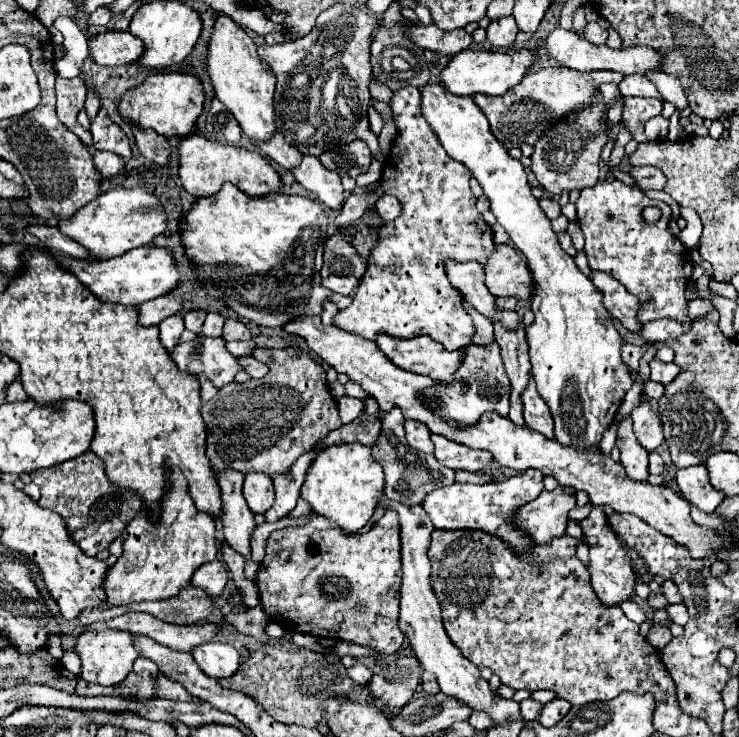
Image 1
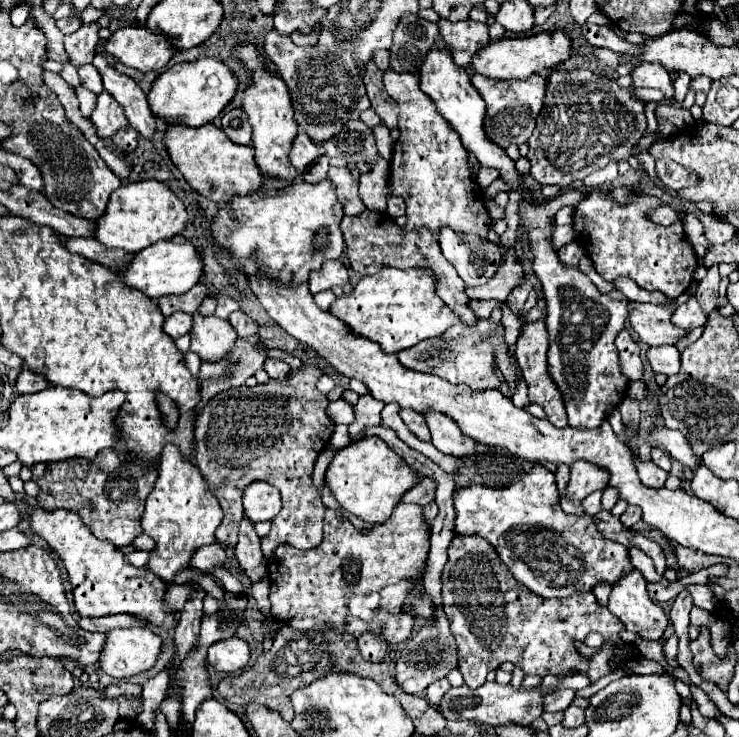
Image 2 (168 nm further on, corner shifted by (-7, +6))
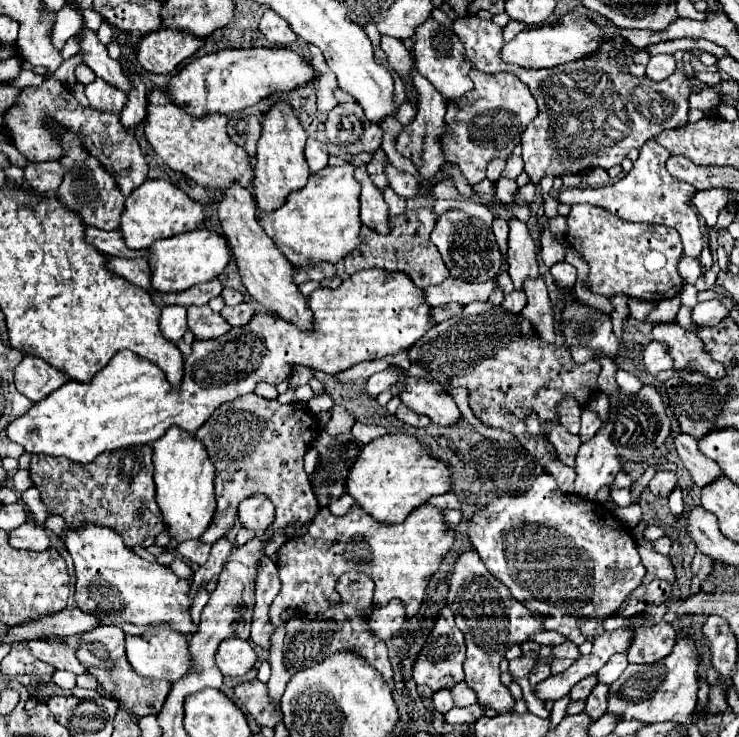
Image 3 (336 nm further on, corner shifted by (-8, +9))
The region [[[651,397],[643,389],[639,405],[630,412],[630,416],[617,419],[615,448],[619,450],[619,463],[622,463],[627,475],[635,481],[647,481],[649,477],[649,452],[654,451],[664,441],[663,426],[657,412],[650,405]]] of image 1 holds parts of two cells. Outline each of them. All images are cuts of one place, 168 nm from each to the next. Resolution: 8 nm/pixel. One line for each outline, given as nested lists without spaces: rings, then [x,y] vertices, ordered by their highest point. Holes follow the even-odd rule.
[[[643,389],[639,405],[630,412],[630,417],[634,423],[633,430],[638,442],[652,452],[665,441],[665,437],[661,419],[652,409],[650,399]]]
[[[630,416],[617,419],[615,448],[619,450],[619,463],[627,475],[635,481],[647,481],[649,477],[649,451],[638,442],[634,423]]]

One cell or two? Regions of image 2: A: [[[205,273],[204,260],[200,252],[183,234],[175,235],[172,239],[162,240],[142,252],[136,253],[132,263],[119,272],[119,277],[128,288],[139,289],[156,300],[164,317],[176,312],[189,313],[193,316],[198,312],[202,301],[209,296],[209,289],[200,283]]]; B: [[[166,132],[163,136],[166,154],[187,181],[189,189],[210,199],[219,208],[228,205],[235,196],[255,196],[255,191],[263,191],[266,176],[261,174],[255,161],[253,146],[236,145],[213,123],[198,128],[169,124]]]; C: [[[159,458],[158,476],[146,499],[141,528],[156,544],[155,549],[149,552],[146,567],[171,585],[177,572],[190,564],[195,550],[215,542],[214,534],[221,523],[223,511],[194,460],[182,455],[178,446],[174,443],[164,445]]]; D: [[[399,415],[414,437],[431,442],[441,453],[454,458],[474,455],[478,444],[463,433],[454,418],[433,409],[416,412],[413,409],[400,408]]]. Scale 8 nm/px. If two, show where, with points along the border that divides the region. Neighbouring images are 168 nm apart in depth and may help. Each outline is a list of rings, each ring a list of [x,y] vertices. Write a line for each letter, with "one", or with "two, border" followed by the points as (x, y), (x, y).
A: two, border (199, 283), (197, 282), (190, 289), (180, 294), (160, 296), (156, 300)
B: one
C: one
D: two, border (422, 412), (421, 414), (429, 430), (431, 441)

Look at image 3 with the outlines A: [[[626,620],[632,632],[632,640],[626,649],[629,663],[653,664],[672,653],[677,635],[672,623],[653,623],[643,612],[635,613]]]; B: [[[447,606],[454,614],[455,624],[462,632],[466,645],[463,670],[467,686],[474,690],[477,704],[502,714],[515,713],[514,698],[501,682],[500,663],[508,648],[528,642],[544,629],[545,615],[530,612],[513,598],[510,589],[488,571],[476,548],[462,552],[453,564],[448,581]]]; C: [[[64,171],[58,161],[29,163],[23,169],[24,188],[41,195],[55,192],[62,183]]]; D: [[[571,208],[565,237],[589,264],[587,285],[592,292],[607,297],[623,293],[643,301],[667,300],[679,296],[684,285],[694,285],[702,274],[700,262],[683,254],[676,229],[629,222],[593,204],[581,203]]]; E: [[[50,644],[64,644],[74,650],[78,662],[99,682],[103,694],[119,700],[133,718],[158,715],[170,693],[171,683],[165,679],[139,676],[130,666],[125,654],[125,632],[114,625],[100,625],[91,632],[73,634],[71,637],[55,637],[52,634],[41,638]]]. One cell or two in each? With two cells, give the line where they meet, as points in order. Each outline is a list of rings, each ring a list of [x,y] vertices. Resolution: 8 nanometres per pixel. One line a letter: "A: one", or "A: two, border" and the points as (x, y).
A: one
B: one
C: one
D: two, border (683, 254), (678, 262), (678, 273), (685, 284)
E: one

